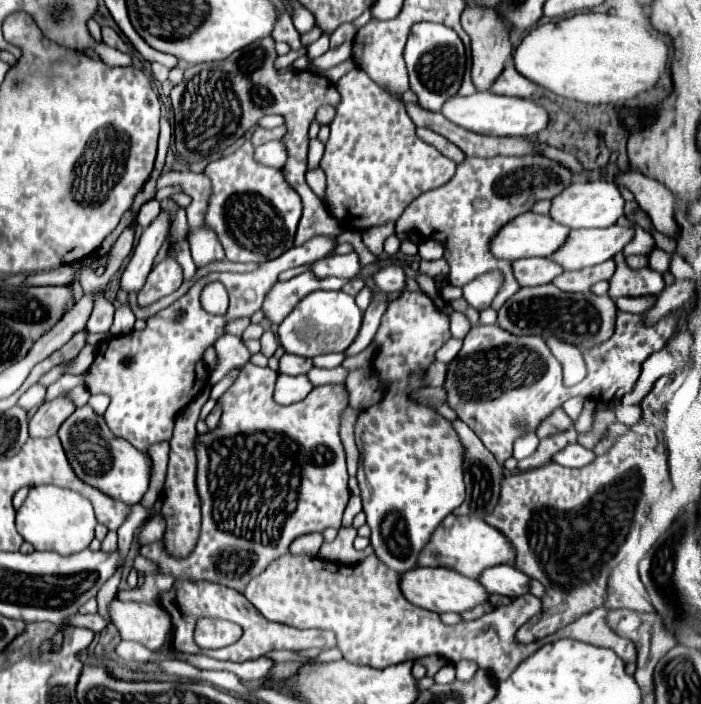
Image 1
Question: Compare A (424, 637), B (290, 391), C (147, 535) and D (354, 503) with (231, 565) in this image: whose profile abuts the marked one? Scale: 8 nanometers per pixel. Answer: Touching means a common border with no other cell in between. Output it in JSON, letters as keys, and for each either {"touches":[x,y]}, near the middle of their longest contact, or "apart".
{"A":{"touches":[263,570]},"B":{"touches":[287,404]},"C":{"touches":[151,542]},"D":{"touches":[344,510]}}

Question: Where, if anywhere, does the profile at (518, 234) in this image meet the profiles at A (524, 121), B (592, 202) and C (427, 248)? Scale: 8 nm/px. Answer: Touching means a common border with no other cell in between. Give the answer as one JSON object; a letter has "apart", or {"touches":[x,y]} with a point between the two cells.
{"A":"apart","B":{"touches":[559,222]},"C":"apart"}

